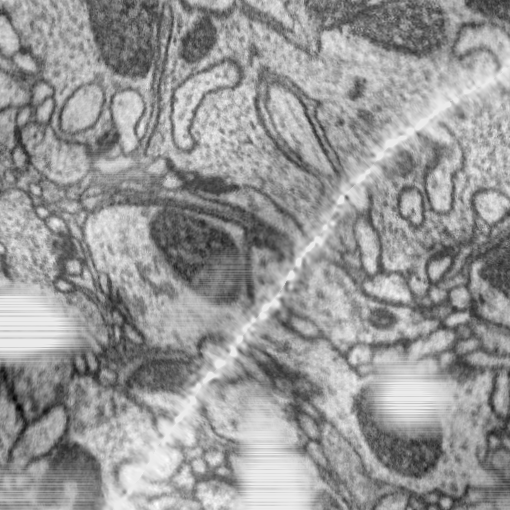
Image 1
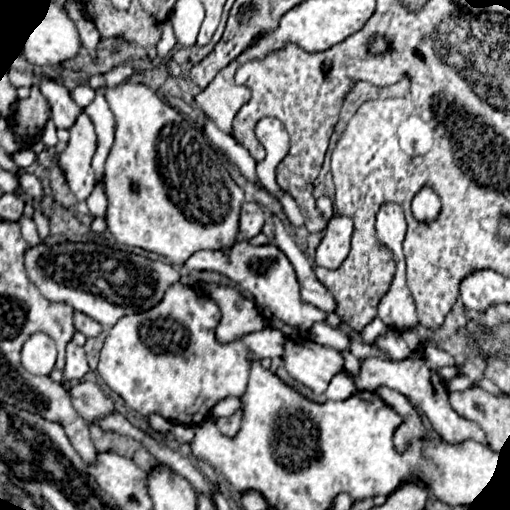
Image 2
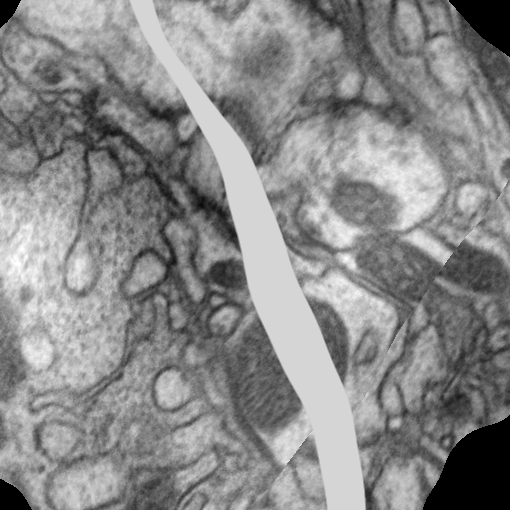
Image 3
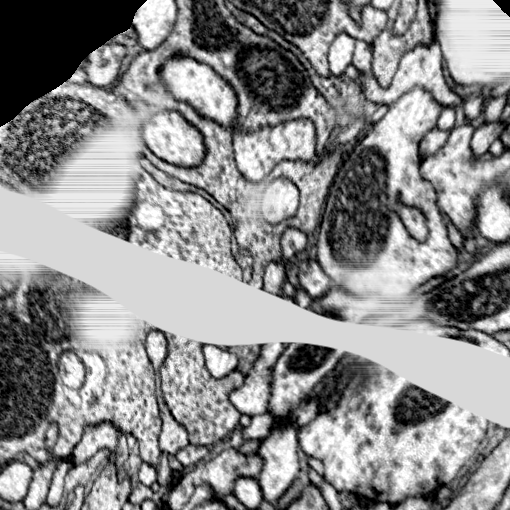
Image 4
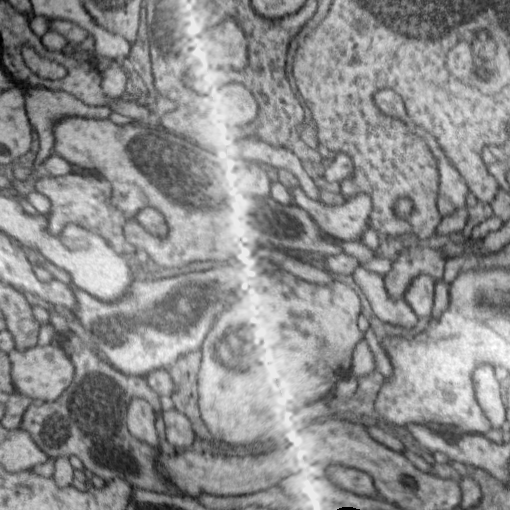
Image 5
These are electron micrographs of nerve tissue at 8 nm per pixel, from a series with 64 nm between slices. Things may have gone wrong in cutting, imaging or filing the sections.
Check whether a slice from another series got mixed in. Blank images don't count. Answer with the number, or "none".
none

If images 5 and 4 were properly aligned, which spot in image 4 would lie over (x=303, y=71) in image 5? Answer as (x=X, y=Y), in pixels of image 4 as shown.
(x=216, y=220)

